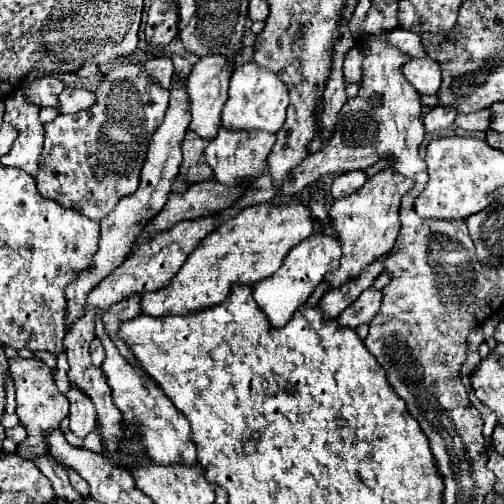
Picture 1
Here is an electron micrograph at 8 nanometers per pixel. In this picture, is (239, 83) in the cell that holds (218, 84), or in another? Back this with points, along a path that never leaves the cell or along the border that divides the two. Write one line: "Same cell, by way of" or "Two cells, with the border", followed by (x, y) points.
Two cells, with the border (221, 127), (222, 108), (226, 104), (226, 100), (228, 100), (230, 78), (237, 63)

